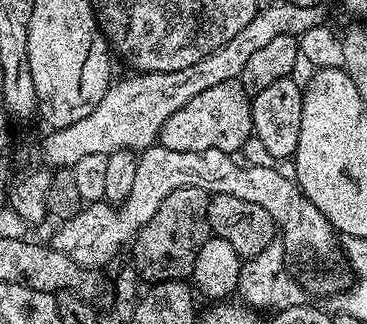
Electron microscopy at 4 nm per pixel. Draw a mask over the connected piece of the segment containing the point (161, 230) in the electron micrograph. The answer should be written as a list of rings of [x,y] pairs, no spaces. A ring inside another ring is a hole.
[[[182,187],[178,191],[170,191],[166,199],[154,211],[154,219],[137,231],[131,242],[134,268],[145,282],[182,281],[191,274],[194,259],[198,259],[198,251],[202,251],[202,243],[210,236],[208,227],[208,199],[210,194],[198,187]]]

